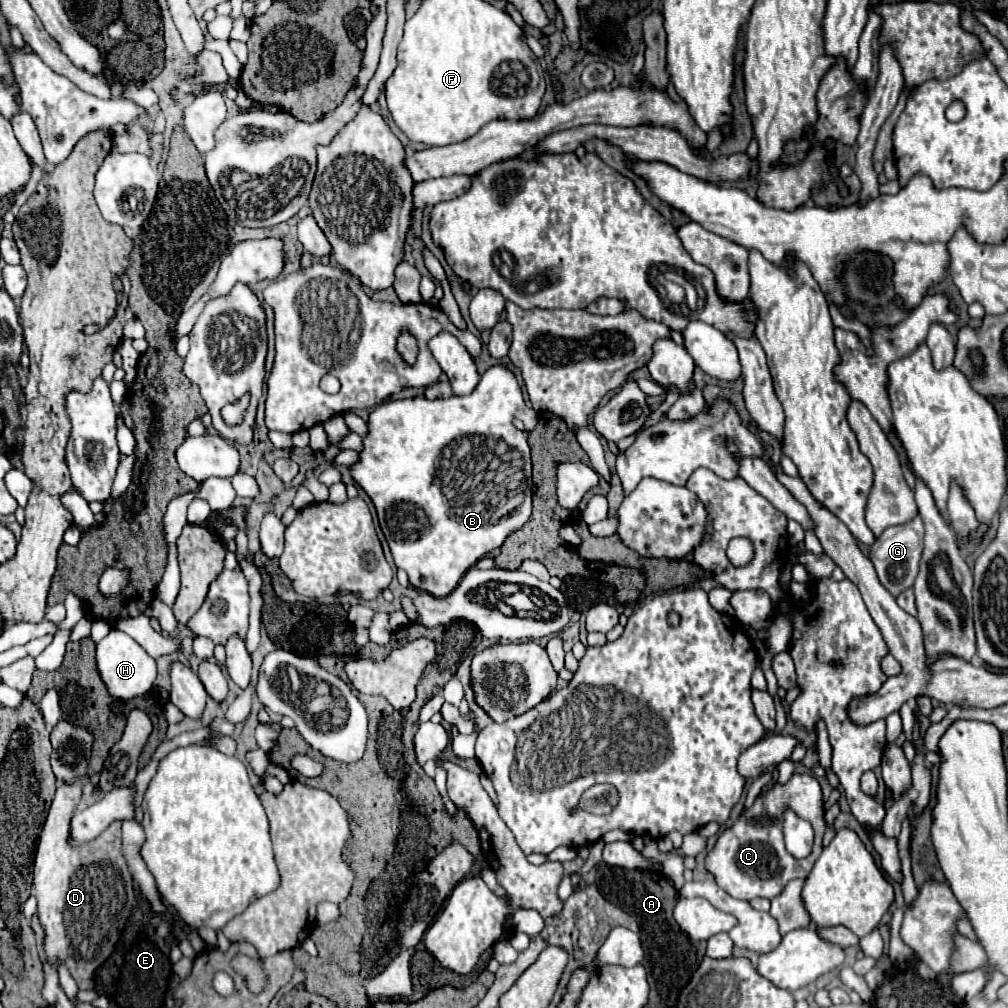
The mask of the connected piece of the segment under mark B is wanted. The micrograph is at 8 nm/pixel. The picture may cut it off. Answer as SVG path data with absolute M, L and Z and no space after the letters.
M493 366L467 396L391 400L371 412L369 434L363 440L365 448L351 474L377 508L395 566L407 572L415 588L439 598L449 596L479 558L499 548L511 532L529 520L533 494L529 444L527 436L513 426L515 412L521 406L525 402L513 372L503 366Z

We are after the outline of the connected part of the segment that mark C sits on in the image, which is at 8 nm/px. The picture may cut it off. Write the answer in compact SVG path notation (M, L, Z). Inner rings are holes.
M793 774L785 786L775 784L771 792L767 792L765 796L757 796L755 804L747 808L735 820L735 824L719 836L715 848L707 856L707 870L715 876L717 884L725 892L729 892L733 898L751 900L751 898L763 896L771 900L783 892L789 880L807 878L807 874L811 872L815 860L819 858L823 850L823 834L827 830L827 822L823 814L825 814L823 794L821 794L821 786L817 778L811 774ZM787 806L791 806L799 818L805 818L807 822L811 822L815 830L815 846L805 860L795 860L785 850L783 810Z

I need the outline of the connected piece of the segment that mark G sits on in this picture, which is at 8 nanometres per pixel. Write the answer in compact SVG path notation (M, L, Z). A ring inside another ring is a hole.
M917 516L913 522L909 522L905 526L891 526L887 530L883 530L883 534L871 546L869 560L873 562L873 566L877 570L879 582L889 590L889 594L893 598L897 598L901 592L911 588L915 582L915 576L919 572L921 552L923 552L923 532L925 530L921 526L921 518Z

